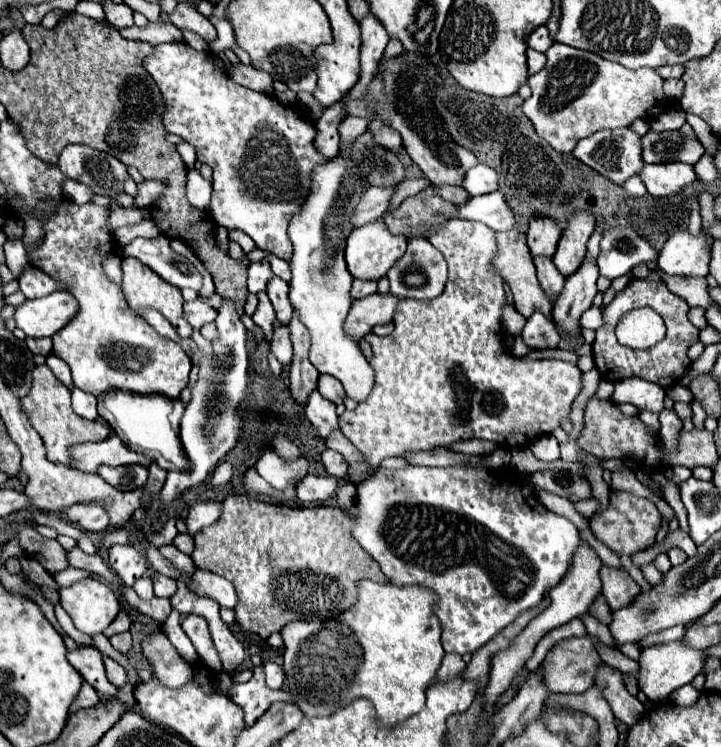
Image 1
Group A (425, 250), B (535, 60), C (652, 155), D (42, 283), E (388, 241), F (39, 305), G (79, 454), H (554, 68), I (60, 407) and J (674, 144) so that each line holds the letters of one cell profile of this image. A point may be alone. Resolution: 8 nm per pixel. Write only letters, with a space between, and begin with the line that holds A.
A
B
C J
D
E
F
G
H
I

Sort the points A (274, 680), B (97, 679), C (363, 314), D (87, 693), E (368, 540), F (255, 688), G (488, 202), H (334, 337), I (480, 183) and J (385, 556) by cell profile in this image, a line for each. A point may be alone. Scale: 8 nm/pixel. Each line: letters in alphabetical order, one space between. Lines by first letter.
A
B
C
D
E J
F
G
H
I

